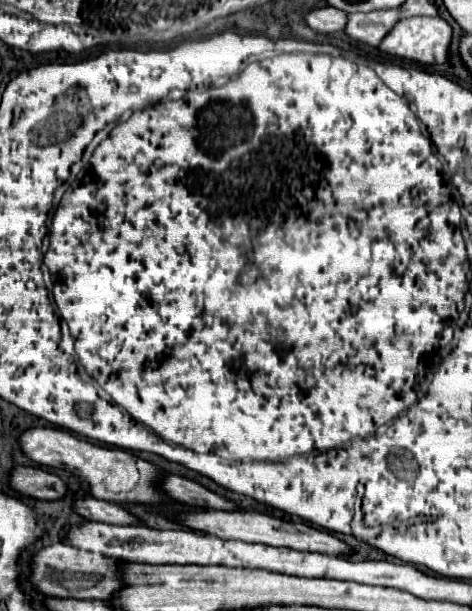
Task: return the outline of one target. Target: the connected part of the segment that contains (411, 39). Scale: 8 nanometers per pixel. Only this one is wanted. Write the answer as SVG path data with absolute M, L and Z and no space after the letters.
M440 16L404 18L390 30L390 36L378 44L378 50L420 64L444 64L448 60L452 30Z

